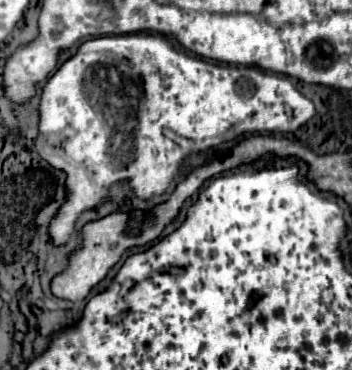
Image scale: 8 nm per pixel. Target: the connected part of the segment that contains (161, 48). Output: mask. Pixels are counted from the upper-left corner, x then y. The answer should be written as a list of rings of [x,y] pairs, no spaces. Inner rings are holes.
[[[104,36],[104,38],[96,38],[96,40],[88,40],[84,42],[76,56],[72,56],[66,64],[62,64],[58,68],[58,72],[46,82],[44,86],[44,92],[42,92],[42,104],[40,104],[40,136],[36,140],[36,150],[38,154],[48,160],[54,168],[60,168],[68,174],[66,178],[66,202],[64,206],[60,208],[60,212],[56,214],[56,218],[52,220],[50,224],[50,236],[56,244],[64,244],[72,230],[74,230],[74,224],[76,224],[76,218],[84,212],[84,210],[90,210],[98,204],[104,202],[104,196],[106,196],[106,190],[108,190],[108,184],[116,182],[116,180],[122,180],[122,178],[128,178],[130,180],[130,186],[134,188],[134,194],[138,198],[152,198],[156,194],[164,194],[168,192],[172,186],[174,186],[174,176],[178,174],[178,166],[182,164],[182,158],[186,158],[188,154],[192,152],[204,152],[204,150],[210,150],[222,142],[226,142],[228,138],[238,138],[242,134],[250,134],[250,132],[292,132],[292,130],[298,130],[302,124],[306,124],[312,116],[314,116],[314,104],[302,96],[288,78],[284,76],[278,76],[278,74],[268,74],[260,68],[254,68],[254,66],[228,66],[228,64],[206,64],[208,60],[204,58],[198,58],[198,56],[190,56],[186,52],[178,52],[168,40],[164,40],[162,36]],[[106,54],[124,54],[122,60],[112,60],[110,56]]]

